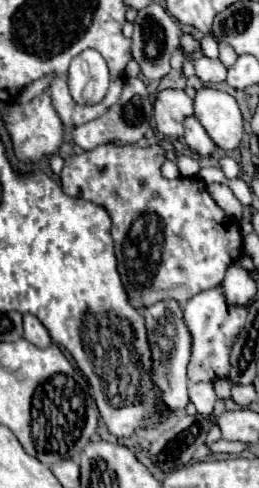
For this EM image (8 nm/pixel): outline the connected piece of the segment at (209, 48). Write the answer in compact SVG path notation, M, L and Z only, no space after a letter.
M203 36L199 38L199 46L201 46L201 54L203 56L209 56L209 58L217 58L219 52L217 52L217 42L213 36Z

